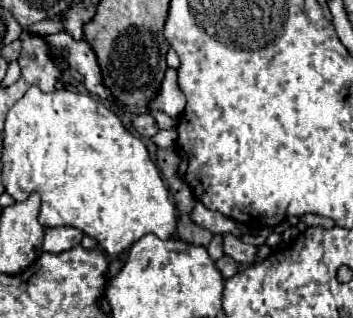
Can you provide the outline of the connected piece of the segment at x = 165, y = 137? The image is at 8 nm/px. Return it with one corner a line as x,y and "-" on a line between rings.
171,128
169,130
160,130
153,138
153,142
160,148
168,148
176,144
177,130

